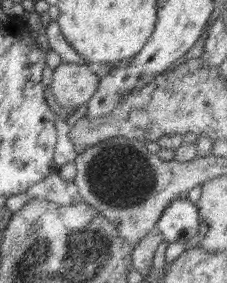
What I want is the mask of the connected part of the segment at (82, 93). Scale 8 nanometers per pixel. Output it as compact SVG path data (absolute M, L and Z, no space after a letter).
M60 62L52 73L50 91L59 105L72 111L94 97L99 79L93 66Z

